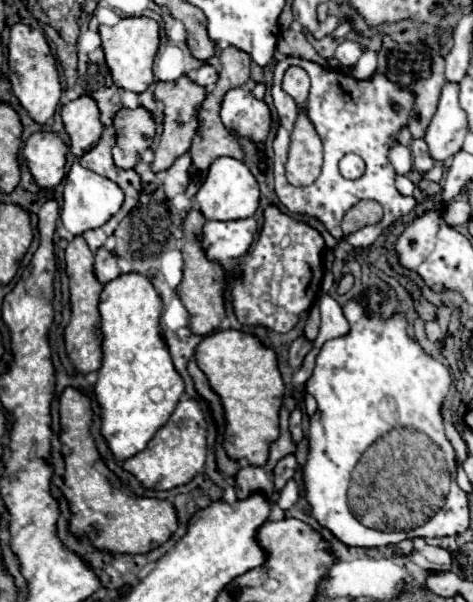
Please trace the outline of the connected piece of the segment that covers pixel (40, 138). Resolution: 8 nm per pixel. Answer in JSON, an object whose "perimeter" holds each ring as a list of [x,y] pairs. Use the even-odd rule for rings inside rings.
{"perimeter":[[[53,131],[33,133],[25,141],[23,155],[27,157],[29,169],[41,187],[53,189],[65,177],[67,145],[57,133]]]}

